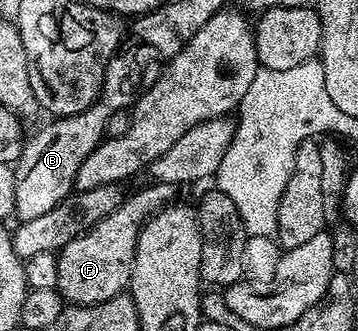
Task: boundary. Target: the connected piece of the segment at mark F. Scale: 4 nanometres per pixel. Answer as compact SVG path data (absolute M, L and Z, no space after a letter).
M153 182L149 186L135 195L127 194L119 207L108 213L108 217L104 217L104 221L92 225L92 229L68 241L68 245L64 245L61 251L57 252L56 290L67 304L75 307L95 307L97 303L121 295L129 288L132 265L136 257L136 241L142 232L142 224L175 198L175 188L171 184Z

